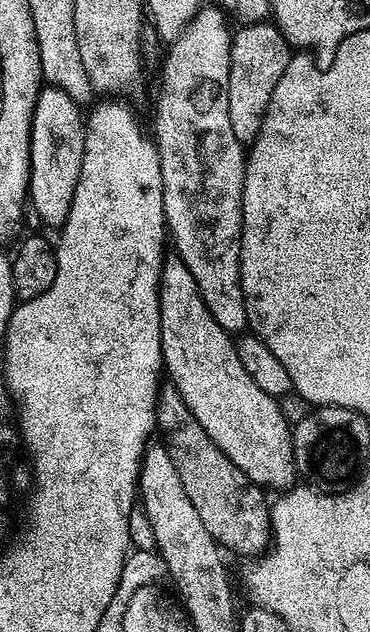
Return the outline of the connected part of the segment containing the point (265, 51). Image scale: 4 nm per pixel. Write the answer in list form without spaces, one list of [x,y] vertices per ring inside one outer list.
[[[269,20],[243,25],[233,34],[230,42],[230,70],[228,71],[228,123],[232,123],[232,135],[243,147],[249,147],[260,135],[260,123],[264,123],[268,111],[268,99],[284,75],[292,56],[292,46],[284,39],[278,26]]]

